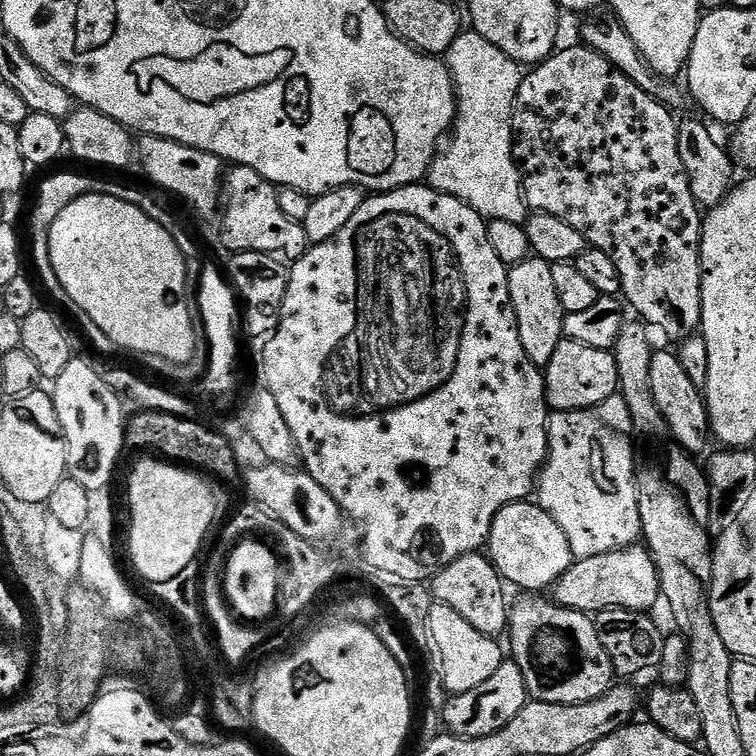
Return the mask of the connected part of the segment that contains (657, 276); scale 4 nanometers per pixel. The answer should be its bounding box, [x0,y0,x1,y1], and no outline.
[512,46,702,342]

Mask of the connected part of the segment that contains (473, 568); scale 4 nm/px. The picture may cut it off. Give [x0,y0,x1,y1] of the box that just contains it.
[430,554,506,638]

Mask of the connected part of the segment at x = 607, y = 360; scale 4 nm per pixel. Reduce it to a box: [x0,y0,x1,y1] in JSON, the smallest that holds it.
[543,338,618,412]

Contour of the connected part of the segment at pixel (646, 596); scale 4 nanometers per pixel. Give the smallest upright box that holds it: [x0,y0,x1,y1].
[554,546,661,614]

